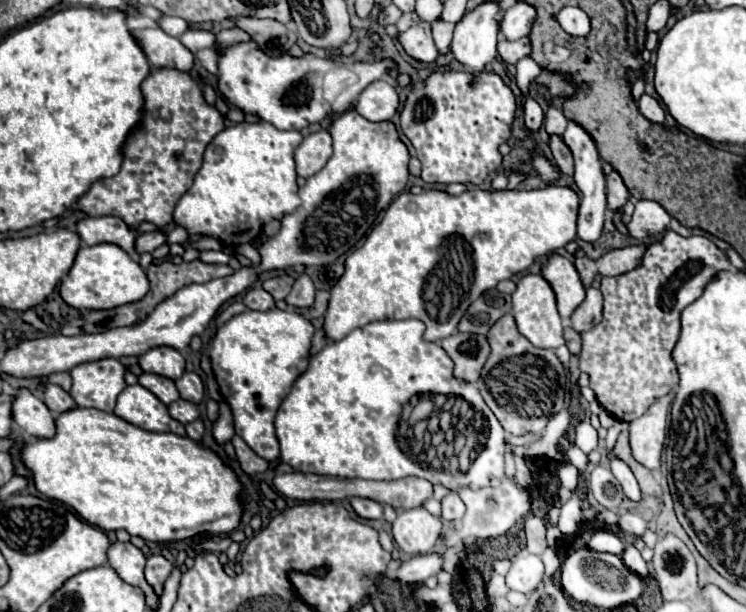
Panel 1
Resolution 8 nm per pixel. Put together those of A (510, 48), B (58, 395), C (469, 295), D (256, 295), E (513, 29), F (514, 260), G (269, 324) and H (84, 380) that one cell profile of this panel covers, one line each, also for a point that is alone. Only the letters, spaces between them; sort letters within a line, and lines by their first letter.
A
B
C F
D
E
G
H

